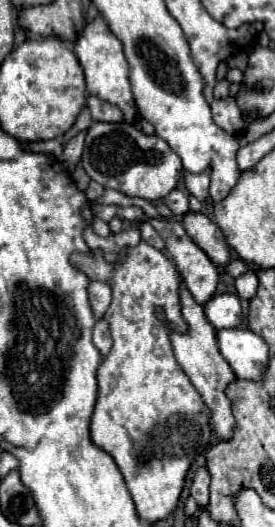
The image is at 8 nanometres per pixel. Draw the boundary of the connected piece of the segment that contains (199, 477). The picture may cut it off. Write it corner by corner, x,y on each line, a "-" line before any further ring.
200,467
196,473
194,473
194,481
192,481
192,489
190,489
190,495
196,499
198,507
206,507
208,505
208,495
210,495
210,475
204,467

